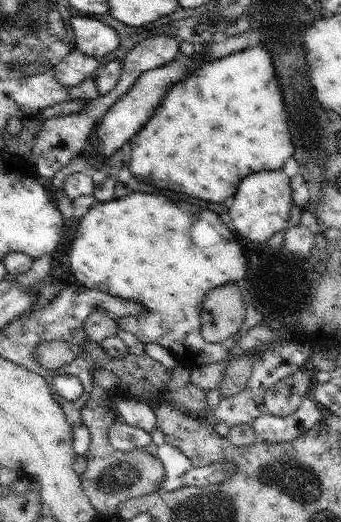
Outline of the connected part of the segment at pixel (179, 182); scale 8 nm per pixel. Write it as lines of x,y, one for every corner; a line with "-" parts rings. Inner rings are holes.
260,42
221,59
210,60
192,76
173,85
148,122
130,140
130,172
158,190
180,192
206,202
224,202
248,174
282,169
294,154
288,131
288,111
280,92
272,54

